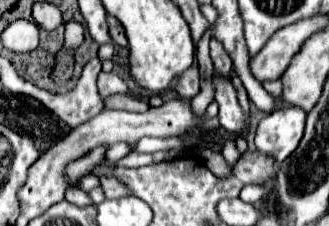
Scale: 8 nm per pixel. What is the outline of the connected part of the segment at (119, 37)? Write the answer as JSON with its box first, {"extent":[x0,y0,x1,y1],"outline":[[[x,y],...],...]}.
{"extent":[108,16,128,48],"outline":[[[108,16],[108,26],[110,26],[110,36],[112,36],[112,40],[114,40],[118,46],[126,48],[126,46],[128,46],[128,38],[126,38],[126,34],[124,34],[122,24],[120,24],[114,16]]]}

